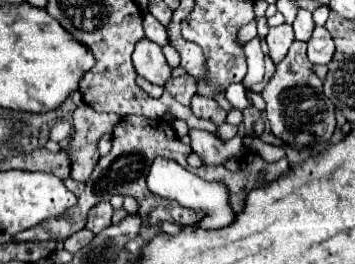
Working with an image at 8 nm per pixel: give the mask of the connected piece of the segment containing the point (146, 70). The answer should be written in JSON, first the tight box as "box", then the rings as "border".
{"box":[134,38,172,86],"border":[[[148,38],[140,40],[134,50],[134,68],[148,82],[162,86],[172,78],[172,68],[168,66],[162,48]]]}

